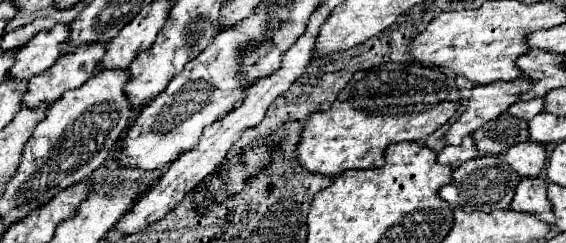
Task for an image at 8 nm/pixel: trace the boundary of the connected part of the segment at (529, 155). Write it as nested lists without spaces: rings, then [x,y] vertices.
[[[522,142],[506,152],[506,162],[520,176],[538,176],[546,164],[548,148],[538,142]]]

